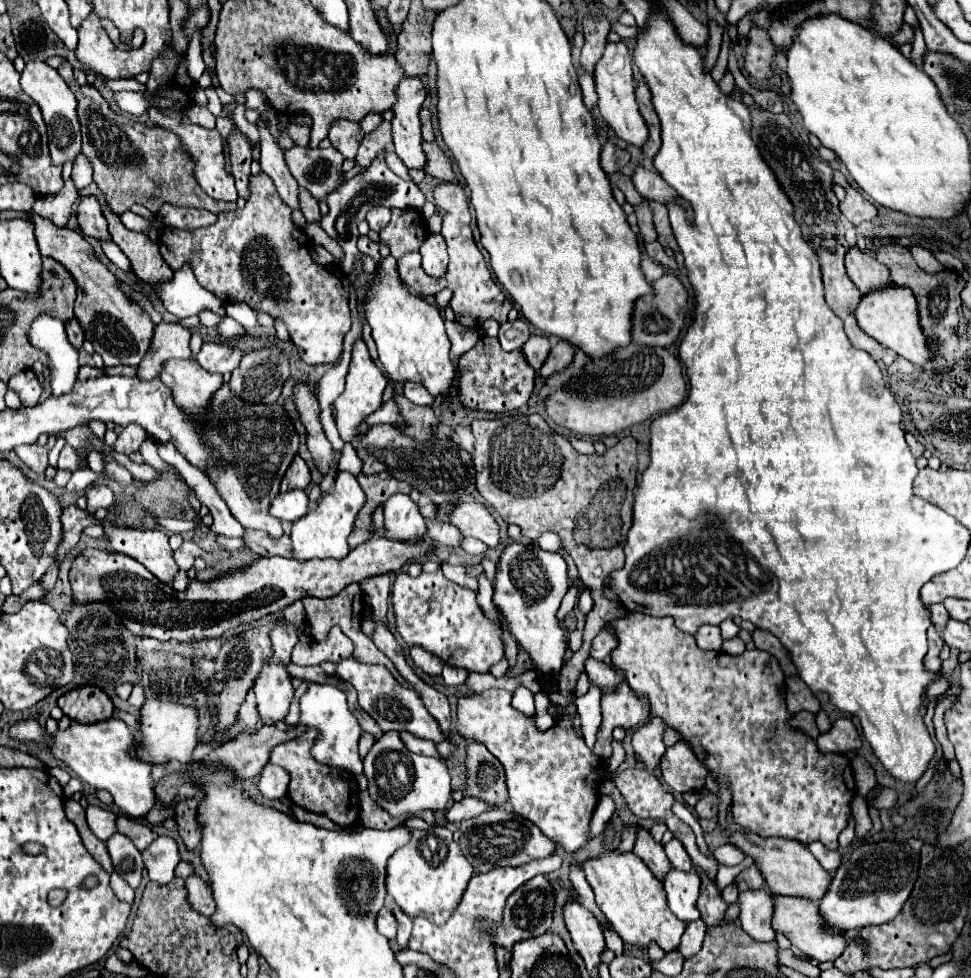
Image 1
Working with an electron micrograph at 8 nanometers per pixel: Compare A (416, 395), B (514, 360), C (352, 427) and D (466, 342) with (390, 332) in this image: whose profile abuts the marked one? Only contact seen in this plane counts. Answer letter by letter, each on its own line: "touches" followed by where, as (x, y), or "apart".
A: touches (421, 386)
B: touches (457, 370)
C: touches (383, 370)
D: touches (445, 328)

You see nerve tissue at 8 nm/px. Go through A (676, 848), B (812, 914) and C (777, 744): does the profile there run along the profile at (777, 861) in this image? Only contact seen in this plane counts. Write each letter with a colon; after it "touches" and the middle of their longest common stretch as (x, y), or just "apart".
A: apart
B: touches (797, 896)
C: touches (776, 836)

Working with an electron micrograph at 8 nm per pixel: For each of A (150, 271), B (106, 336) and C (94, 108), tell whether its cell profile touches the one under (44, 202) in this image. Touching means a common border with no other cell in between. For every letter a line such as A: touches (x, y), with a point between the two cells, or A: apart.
A: apart
B: touches (47, 218)
C: apart

